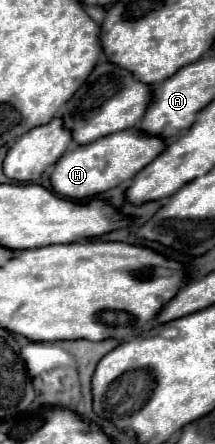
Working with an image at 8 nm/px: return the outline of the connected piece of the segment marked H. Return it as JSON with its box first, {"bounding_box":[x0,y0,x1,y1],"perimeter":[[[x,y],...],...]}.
{"bounding_box":[50,127,168,199],"perimeter":[[[134,127],[100,137],[98,141],[92,141],[88,145],[74,145],[62,155],[62,159],[56,163],[56,169],[50,175],[54,193],[68,199],[86,199],[92,195],[100,195],[132,179],[154,157],[158,157],[158,153],[166,149],[166,145],[168,141],[154,141],[150,133],[146,133],[146,137],[138,137],[138,133],[134,133]]]}

